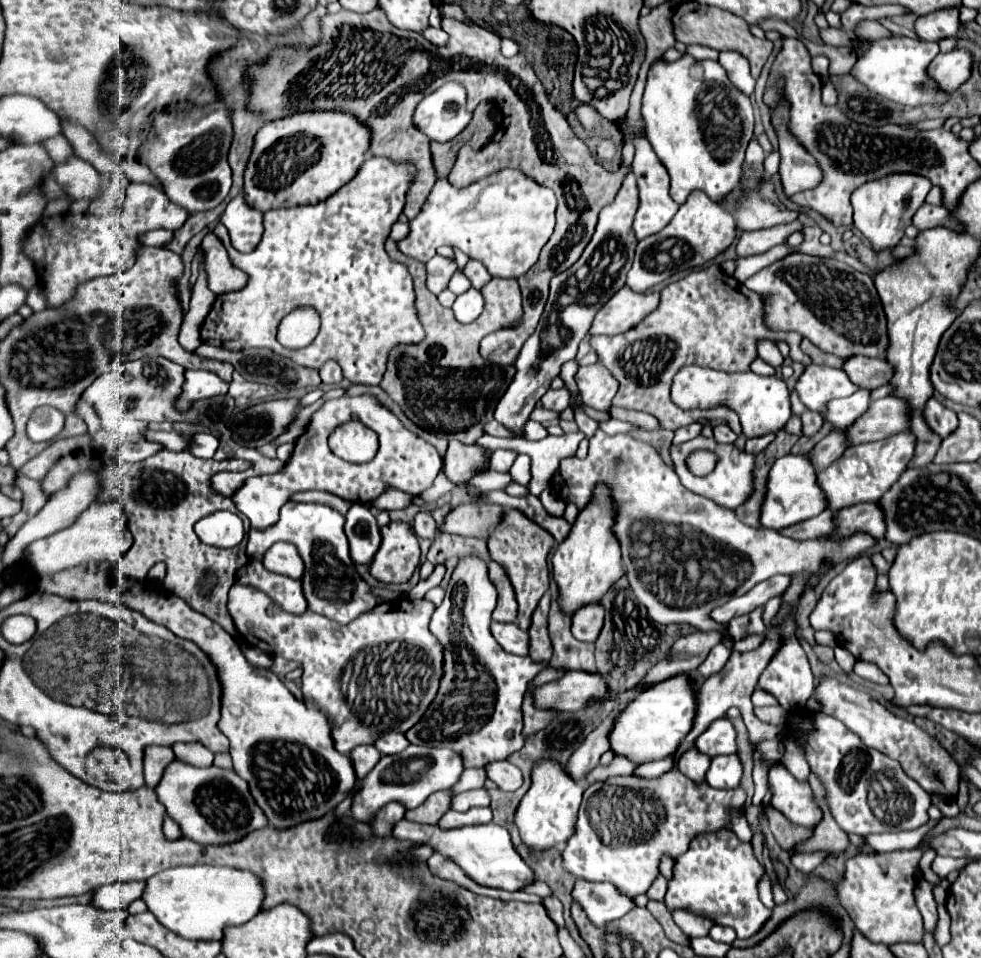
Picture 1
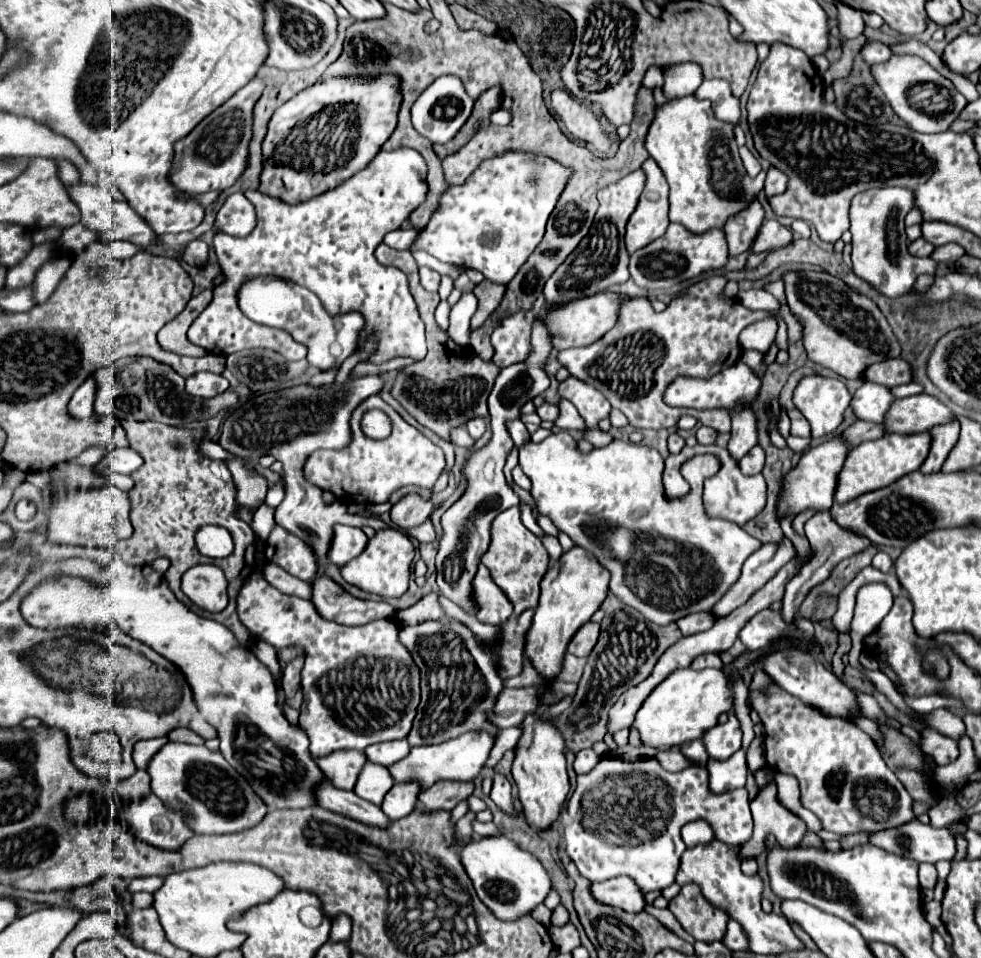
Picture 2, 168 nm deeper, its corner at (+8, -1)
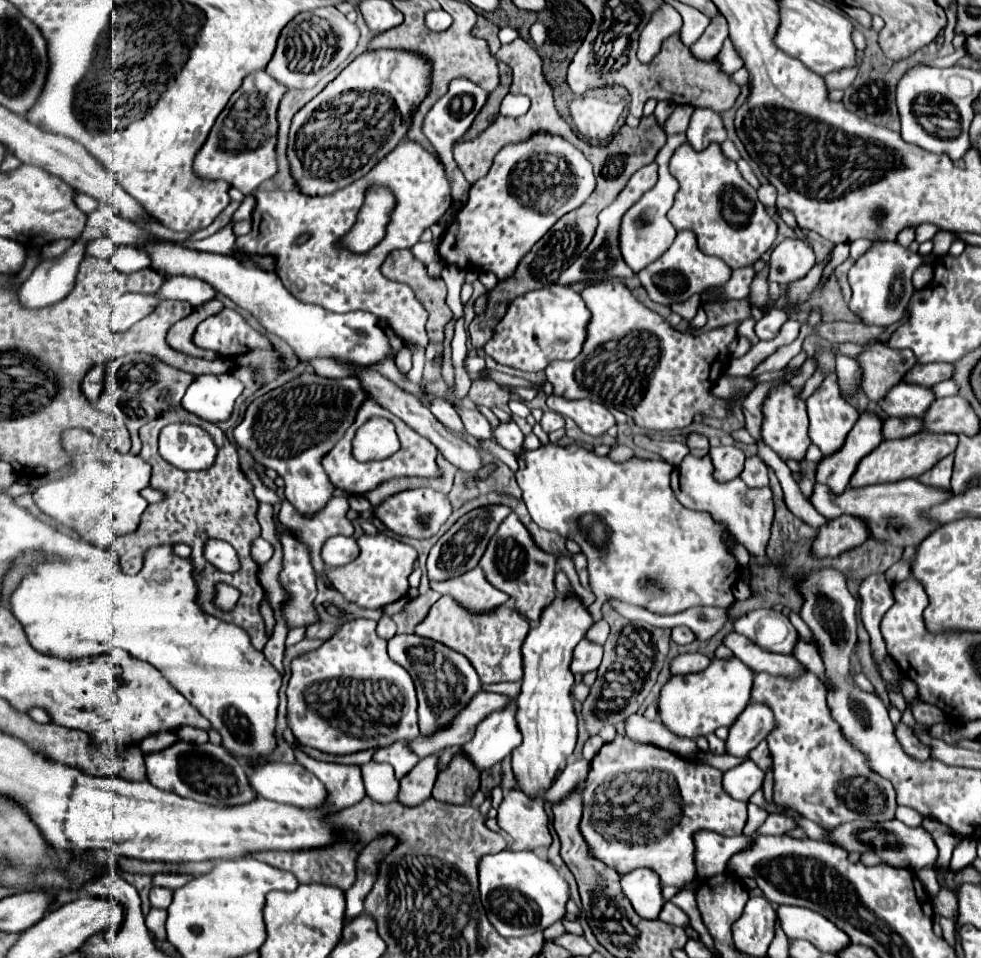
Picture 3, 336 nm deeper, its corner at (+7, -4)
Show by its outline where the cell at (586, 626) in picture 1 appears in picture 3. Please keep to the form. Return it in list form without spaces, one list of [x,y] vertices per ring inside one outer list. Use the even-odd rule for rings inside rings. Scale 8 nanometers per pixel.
[[[582,639],[574,649],[570,669],[572,673],[588,673],[594,671],[600,665],[600,661],[602,661],[602,645]]]

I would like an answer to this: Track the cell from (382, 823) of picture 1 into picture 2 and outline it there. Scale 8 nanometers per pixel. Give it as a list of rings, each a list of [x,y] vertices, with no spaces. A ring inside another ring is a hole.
[[[415,780],[399,782],[385,794],[381,810],[389,816],[389,820],[399,820],[413,812],[419,792],[421,792],[419,782],[415,782]]]

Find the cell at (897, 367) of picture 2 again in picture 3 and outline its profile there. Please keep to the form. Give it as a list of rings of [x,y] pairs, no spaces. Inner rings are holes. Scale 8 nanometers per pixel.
[[[916,363],[904,375],[904,381],[924,385],[924,387],[932,387],[944,379],[950,379],[950,377],[952,377],[952,365],[948,365],[948,363],[928,363],[928,365]]]

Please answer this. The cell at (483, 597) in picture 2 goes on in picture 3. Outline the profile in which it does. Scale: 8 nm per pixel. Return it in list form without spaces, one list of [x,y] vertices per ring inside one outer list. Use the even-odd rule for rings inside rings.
[[[476,567],[474,571],[468,571],[466,575],[446,583],[430,583],[430,587],[442,595],[450,595],[470,613],[492,613],[510,599],[506,593],[488,583],[482,567]]]

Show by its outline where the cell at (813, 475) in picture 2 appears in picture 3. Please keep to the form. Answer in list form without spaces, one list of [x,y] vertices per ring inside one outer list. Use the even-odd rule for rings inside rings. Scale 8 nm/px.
[[[862,413],[850,435],[846,437],[844,445],[834,455],[822,457],[822,461],[818,463],[816,483],[828,485],[834,495],[840,495],[848,487],[848,481],[856,471],[860,459],[882,441],[880,425],[882,419],[872,413]]]

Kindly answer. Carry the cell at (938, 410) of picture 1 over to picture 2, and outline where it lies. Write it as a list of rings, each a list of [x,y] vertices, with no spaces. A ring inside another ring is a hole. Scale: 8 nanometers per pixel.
[[[959,422],[941,424],[941,426],[931,428],[929,432],[933,436],[933,444],[931,444],[931,452],[929,452],[927,460],[921,466],[921,472],[925,472],[925,474],[941,472],[941,464],[945,462],[945,458],[949,456],[949,452],[953,450],[953,446],[957,444]]]

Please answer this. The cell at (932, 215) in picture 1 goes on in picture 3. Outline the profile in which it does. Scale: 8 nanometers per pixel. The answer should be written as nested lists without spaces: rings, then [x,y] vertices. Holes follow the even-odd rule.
[[[938,231],[938,233],[934,235],[934,239],[932,239],[932,243],[934,243],[932,255],[934,255],[936,259],[944,257],[944,255],[948,253],[950,245],[952,245],[954,241],[958,241],[958,239],[960,239],[960,237],[958,237],[958,235],[954,235],[954,233],[950,233],[950,231]]]

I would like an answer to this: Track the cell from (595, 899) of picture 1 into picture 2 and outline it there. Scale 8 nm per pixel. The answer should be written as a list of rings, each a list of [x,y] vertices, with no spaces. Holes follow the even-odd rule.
[[[617,876],[605,882],[595,882],[591,886],[591,892],[595,900],[623,908],[627,912],[643,912],[643,908],[647,906],[645,894],[641,892],[641,888],[637,888],[637,884],[633,884],[633,880],[629,880],[629,876]]]

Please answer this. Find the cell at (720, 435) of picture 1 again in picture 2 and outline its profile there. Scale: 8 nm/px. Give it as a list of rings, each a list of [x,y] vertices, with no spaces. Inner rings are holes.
[[[701,426],[697,430],[697,442],[699,444],[715,444],[715,438],[717,438],[717,432],[713,428],[707,428],[707,426]]]

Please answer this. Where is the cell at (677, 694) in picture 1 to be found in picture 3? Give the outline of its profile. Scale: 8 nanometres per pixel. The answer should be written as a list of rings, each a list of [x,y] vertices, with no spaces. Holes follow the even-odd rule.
[[[712,659],[708,669],[690,675],[674,675],[662,687],[656,701],[660,723],[676,737],[698,739],[714,733],[718,727],[730,727],[750,701],[754,671],[742,665],[740,659]]]

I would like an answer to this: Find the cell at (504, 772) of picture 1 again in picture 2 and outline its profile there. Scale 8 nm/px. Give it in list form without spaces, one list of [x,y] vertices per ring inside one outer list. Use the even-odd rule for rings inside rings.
[[[497,774],[493,778],[493,790],[491,790],[491,800],[507,814],[507,816],[515,816],[519,812],[519,808],[515,808],[513,804],[513,796],[511,796],[511,784],[505,776]]]

